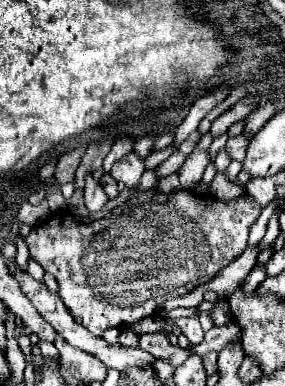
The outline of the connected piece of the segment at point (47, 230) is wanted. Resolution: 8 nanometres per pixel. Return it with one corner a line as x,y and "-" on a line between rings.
131,152
113,164
111,176
133,188
133,202
123,202
111,218
97,220
89,226
81,224
73,214
61,212
51,216
47,222
35,226
25,238
29,256
41,264
41,268
55,276
59,282
59,296
67,310
81,318
81,324
93,334
101,336
107,328
125,328
147,316
153,316
165,300
173,296
185,296
199,284
213,280
227,264
241,256
247,248
249,228
261,214
261,204
251,196
221,202
213,196
191,194
189,190
177,190
163,194
157,190
139,190
141,174
145,172
143,160

